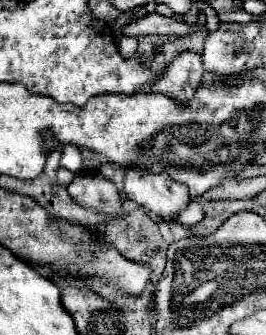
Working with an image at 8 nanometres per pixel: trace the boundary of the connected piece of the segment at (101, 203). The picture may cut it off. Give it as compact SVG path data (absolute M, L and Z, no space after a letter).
M85 173L83 177L77 177L67 187L67 191L73 201L85 209L93 209L99 213L121 211L121 193L111 179L105 179L99 173Z

